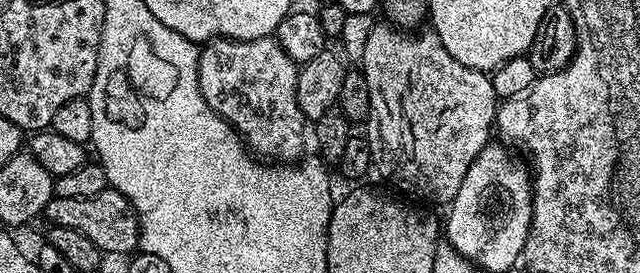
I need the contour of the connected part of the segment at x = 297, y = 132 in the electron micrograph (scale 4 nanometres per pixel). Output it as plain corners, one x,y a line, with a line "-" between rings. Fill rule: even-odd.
274,36
252,41
216,37
199,49
197,79
205,103
235,128
252,154
275,163
295,163
304,156
305,118
297,107
299,71
300,66
285,55

